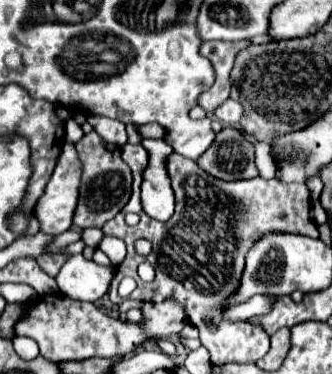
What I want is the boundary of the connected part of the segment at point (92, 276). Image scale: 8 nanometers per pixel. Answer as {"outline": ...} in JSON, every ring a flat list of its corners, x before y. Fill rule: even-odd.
{"outline":[[79,253,61,267,55,281,61,293,73,299,97,301,107,293,113,281,113,273,115,269,111,265,97,265]]}

